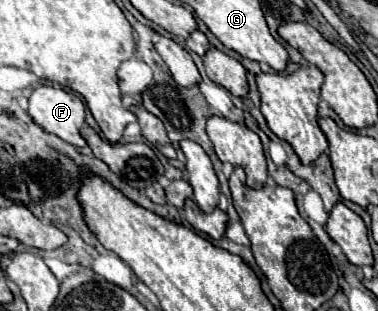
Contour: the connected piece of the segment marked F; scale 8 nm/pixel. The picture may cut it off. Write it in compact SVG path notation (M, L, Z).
M39 86L29 96L27 112L45 132L59 136L77 148L87 144L79 134L85 122L85 106L77 94L63 88Z

